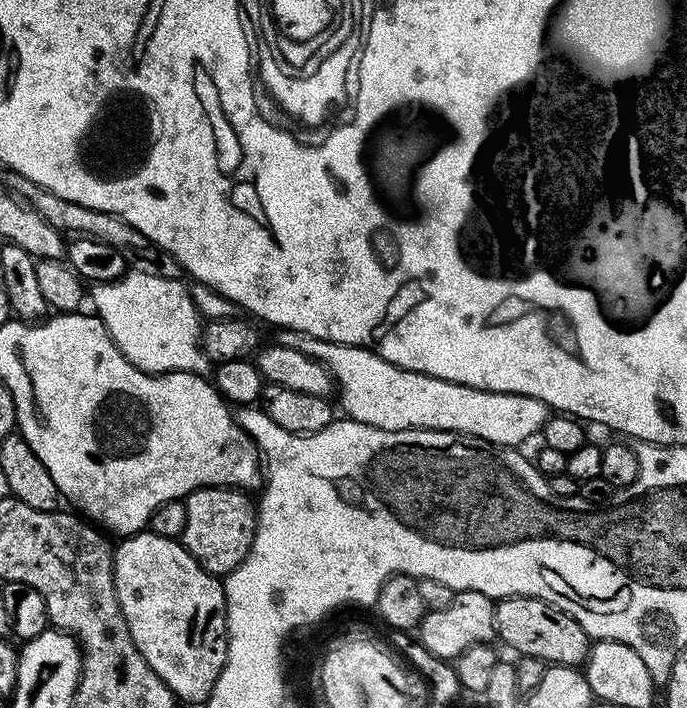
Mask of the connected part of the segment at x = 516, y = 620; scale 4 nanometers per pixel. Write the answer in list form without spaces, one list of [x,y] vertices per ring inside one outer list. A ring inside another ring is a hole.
[[[510,596],[496,604],[496,632],[520,656],[542,658],[549,666],[580,666],[587,661],[590,637],[570,614],[529,596]]]

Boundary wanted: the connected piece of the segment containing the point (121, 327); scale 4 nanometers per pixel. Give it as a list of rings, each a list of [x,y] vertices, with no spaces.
[[[128,270],[119,280],[91,285],[90,300],[96,303],[95,315],[100,317],[118,350],[122,350],[135,368],[153,374],[209,371],[208,360],[200,349],[202,319],[196,313],[196,304],[208,320],[235,316],[238,309],[232,301],[205,284],[193,283],[192,296],[182,285],[180,280],[154,278],[154,274],[135,270]]]

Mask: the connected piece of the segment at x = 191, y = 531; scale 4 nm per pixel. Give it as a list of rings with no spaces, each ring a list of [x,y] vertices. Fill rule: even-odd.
[[[199,488],[184,500],[184,549],[200,563],[201,568],[205,568],[210,575],[217,578],[223,578],[233,572],[252,549],[258,523],[258,508],[244,496],[247,495],[238,488]]]

